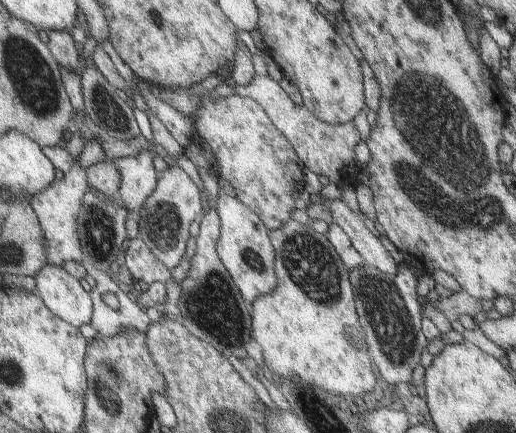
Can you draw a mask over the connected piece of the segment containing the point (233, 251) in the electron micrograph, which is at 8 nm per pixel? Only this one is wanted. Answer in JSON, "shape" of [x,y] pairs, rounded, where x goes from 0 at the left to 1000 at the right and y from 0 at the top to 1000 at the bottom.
{"shape":[[[426,436],[419,480],[426,506],[426,545],[421,554],[421,589],[426,605],[479,700],[488,700],[498,684],[517,684],[529,674],[535,658],[535,587],[519,538],[521,529],[483,476],[457,455],[438,450]]]}

